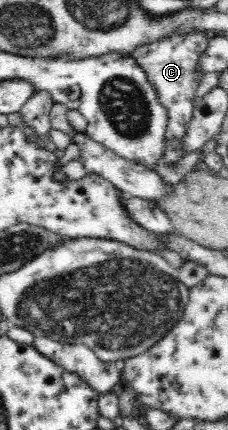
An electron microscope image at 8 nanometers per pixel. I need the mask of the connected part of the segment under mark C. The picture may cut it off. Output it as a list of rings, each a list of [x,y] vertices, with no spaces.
[[[193,31],[192,33],[185,33],[184,35],[173,35],[172,37],[161,39],[160,41],[149,43],[148,45],[139,46],[135,52],[130,56],[137,62],[137,65],[145,71],[147,75],[147,81],[149,85],[155,89],[155,93],[159,99],[159,102],[163,107],[165,107],[165,117],[167,117],[167,126],[165,126],[165,137],[168,145],[166,146],[166,151],[162,156],[166,162],[171,164],[172,162],[177,162],[181,156],[183,156],[183,151],[179,149],[181,146],[181,138],[191,122],[193,116],[193,100],[195,100],[195,90],[199,86],[199,71],[195,71],[196,67],[200,64],[200,59],[202,58],[205,50],[207,49],[208,39],[210,34],[203,31]]]

